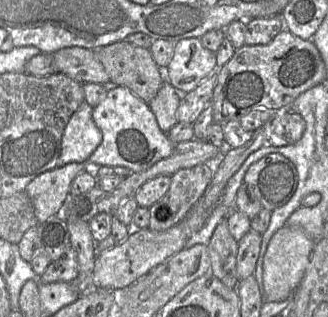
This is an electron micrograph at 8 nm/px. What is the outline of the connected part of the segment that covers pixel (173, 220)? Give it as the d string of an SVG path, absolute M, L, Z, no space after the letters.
M206 163L180 169L171 175L171 184L165 195L149 207L147 228L166 230L182 221L203 196L213 174Z

